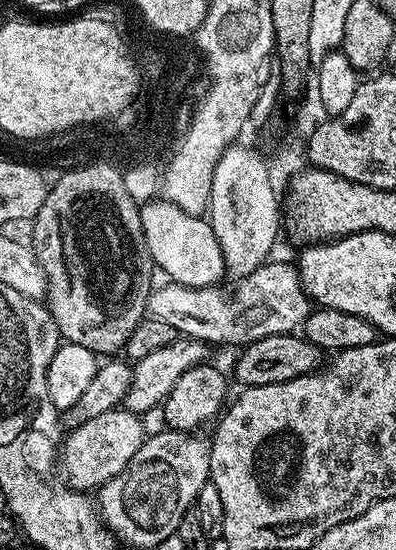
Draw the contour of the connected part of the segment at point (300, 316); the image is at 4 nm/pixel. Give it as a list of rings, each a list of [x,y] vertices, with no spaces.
[[[266,261],[250,275],[238,281],[235,294],[229,299],[229,292],[223,287],[185,287],[182,284],[165,282],[165,285],[154,287],[148,298],[146,311],[152,319],[167,322],[180,335],[188,339],[202,340],[206,344],[227,344],[242,348],[260,338],[270,337],[271,334],[294,333],[300,329],[313,309],[312,301],[302,286],[300,269],[293,263]]]

